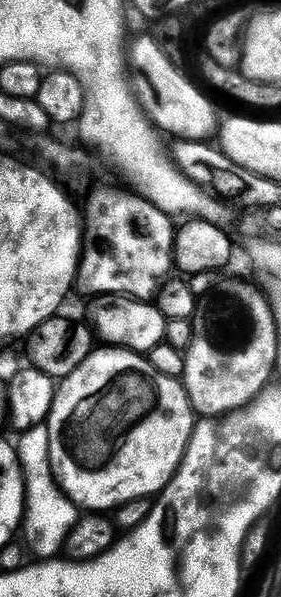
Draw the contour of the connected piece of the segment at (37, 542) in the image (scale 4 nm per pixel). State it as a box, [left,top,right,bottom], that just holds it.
[17,423,81,562]

